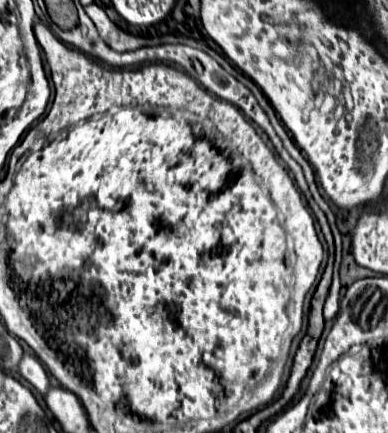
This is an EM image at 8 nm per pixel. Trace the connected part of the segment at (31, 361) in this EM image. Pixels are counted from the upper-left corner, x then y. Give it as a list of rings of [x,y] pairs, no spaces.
[[[25,352],[23,360],[21,360],[21,366],[19,366],[19,372],[21,372],[21,376],[23,376],[41,396],[45,396],[47,390],[51,388],[43,364],[41,364],[31,352]]]

